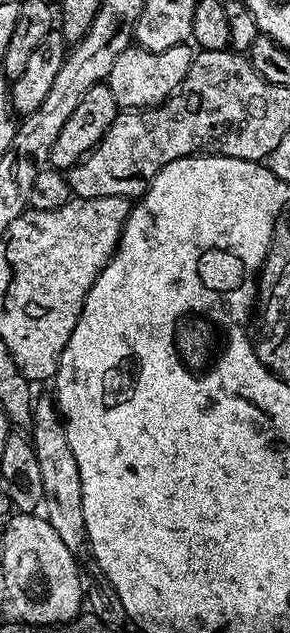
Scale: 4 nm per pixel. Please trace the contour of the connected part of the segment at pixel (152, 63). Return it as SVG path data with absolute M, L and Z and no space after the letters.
M188 43L175 45L157 53L139 47L130 47L122 51L122 55L118 55L106 84L110 87L116 104L121 110L139 111L161 105L167 97L175 93L182 79L186 79L186 71L190 71L193 56L193 46Z

